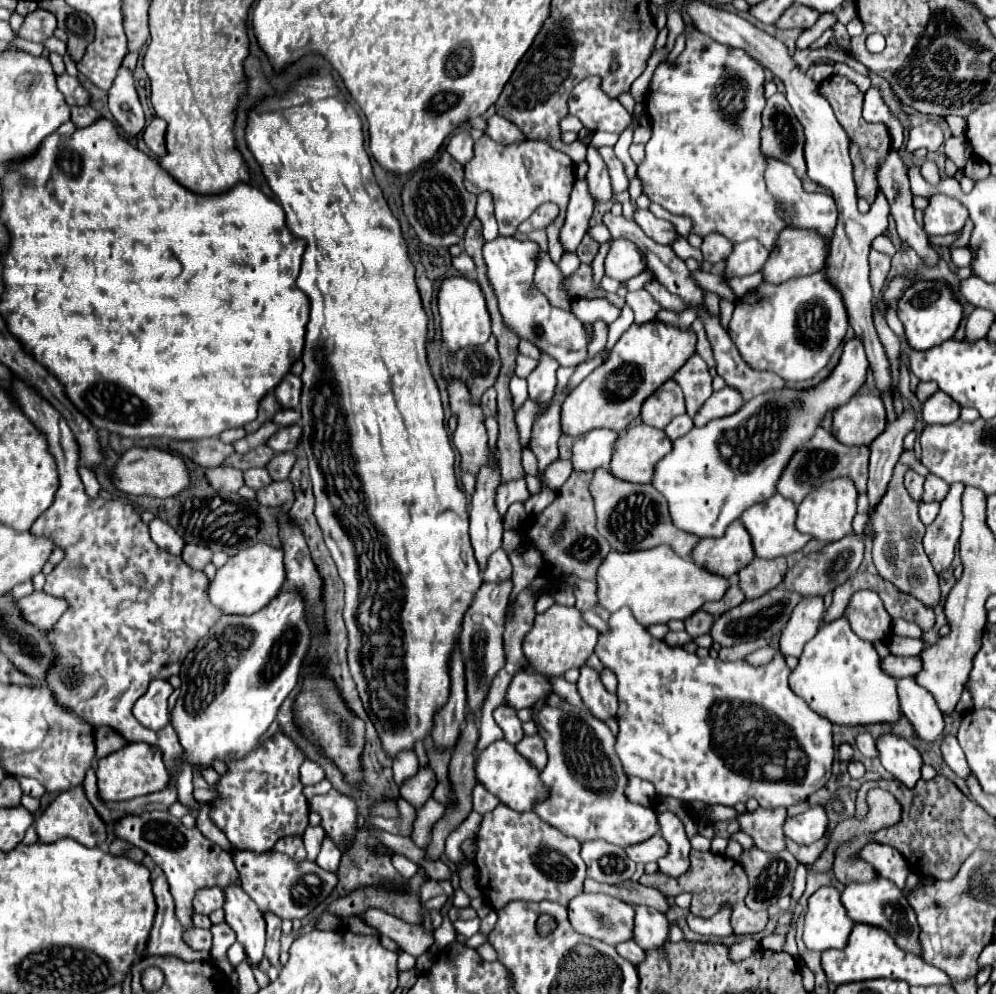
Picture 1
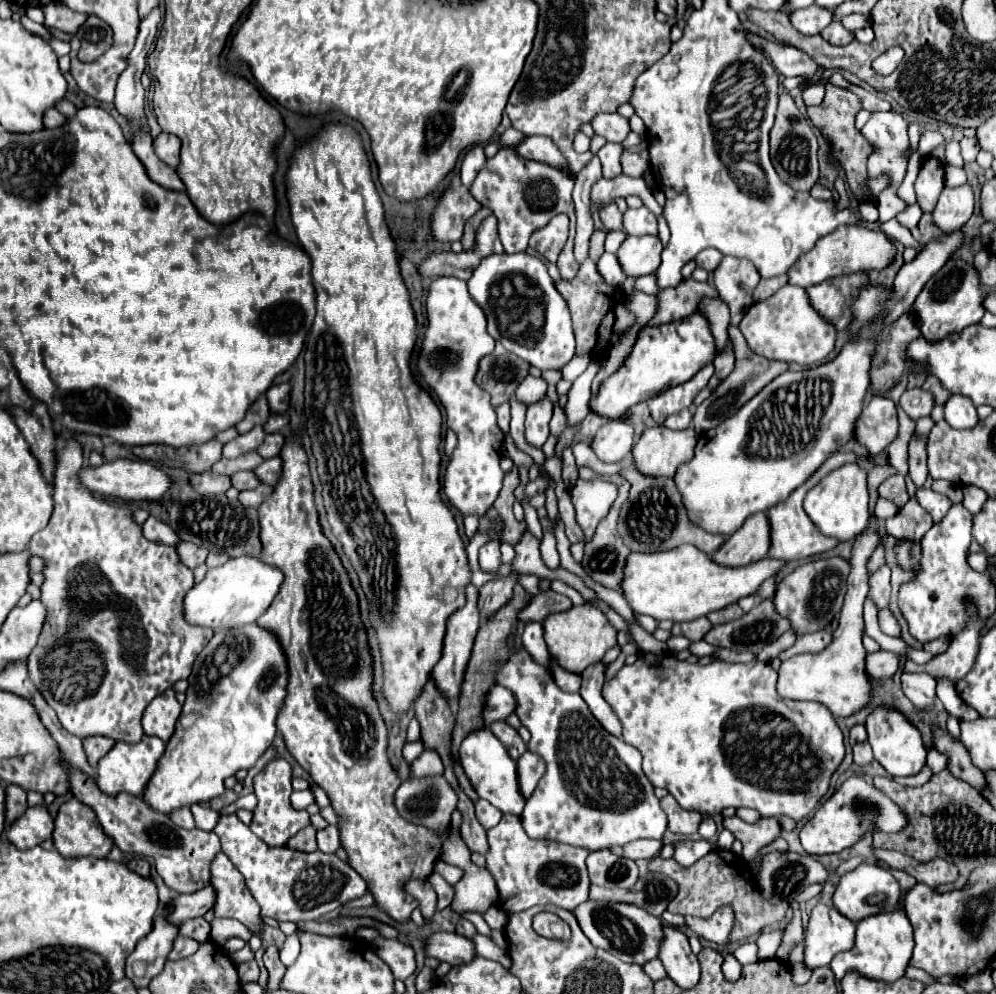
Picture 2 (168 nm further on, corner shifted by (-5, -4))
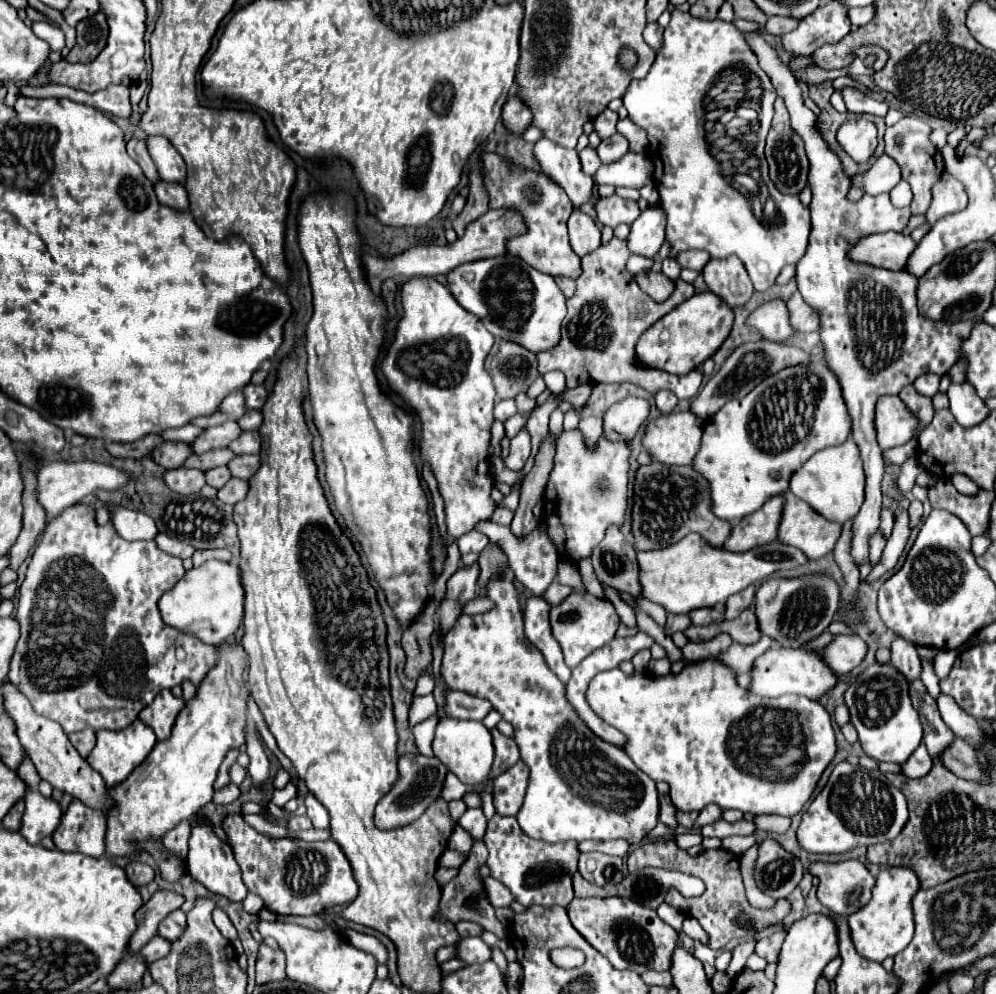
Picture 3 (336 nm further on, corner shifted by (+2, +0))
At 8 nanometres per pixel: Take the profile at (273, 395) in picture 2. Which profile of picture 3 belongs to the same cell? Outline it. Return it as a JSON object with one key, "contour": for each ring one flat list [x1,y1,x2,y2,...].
{"contour":[[247,384,243,388,243,394,245,394,247,408,253,408,253,410,261,410,265,400,267,400,267,396,269,396,265,386,257,386,257,384]]}

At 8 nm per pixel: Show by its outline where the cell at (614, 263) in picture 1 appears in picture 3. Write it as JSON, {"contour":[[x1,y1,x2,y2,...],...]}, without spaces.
{"contour":[[659,204,649,206,641,216,631,224,631,232,627,236,629,252,645,258,653,258,665,240,665,212,661,212]]}

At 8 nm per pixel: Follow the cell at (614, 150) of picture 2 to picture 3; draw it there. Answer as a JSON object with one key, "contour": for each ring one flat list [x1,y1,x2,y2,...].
{"contour":[[615,134,609,140,601,140,601,144,597,146,597,156,603,164,611,164,613,160,619,160,627,152,629,152,629,142,621,134]]}

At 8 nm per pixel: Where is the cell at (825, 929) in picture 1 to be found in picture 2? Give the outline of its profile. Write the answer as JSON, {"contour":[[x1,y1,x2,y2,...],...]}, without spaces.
{"contour":[[818,904,810,914,804,934,804,968,828,966,838,952,854,946,854,932,856,924,846,920,836,908]]}

